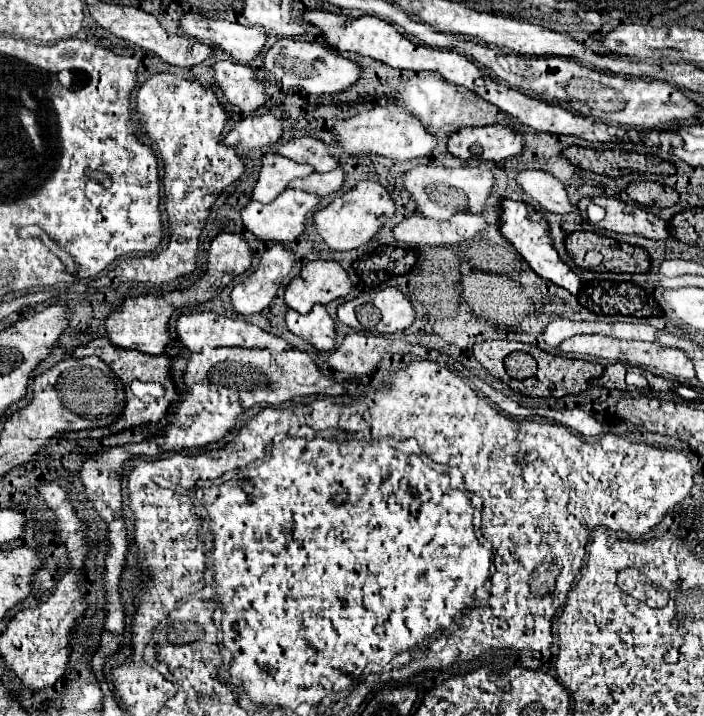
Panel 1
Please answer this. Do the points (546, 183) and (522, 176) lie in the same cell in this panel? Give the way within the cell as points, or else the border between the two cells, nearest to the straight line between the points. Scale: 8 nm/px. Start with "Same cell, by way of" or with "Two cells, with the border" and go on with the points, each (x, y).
Same cell, by way of (534, 182)

